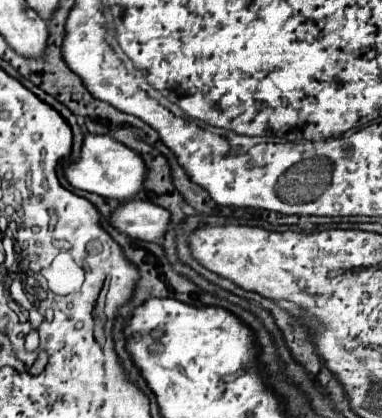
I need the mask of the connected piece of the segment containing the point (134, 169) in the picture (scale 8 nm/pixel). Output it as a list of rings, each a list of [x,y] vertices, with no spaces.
[[[87,135],[83,141],[79,161],[75,165],[65,167],[65,175],[67,175],[69,183],[77,189],[97,193],[107,199],[129,201],[129,199],[137,197],[137,193],[143,189],[145,177],[147,177],[147,167],[139,153],[135,153],[133,149],[125,147],[123,143],[111,139],[109,135]]]

